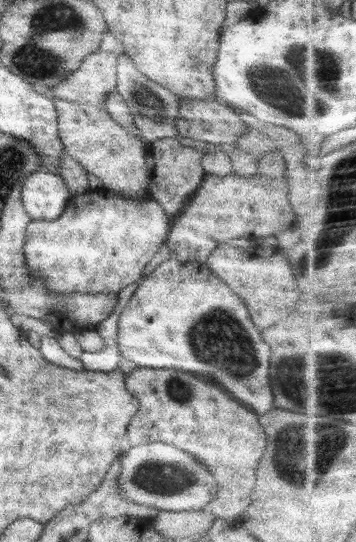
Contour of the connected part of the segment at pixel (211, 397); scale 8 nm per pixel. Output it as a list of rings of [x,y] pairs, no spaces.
[[[138,367],[126,374],[125,384],[126,389],[138,399],[139,405],[127,429],[131,447],[162,441],[186,450],[198,461],[202,461],[220,485],[218,497],[208,505],[208,509],[218,519],[234,524],[234,519],[242,515],[250,503],[250,493],[256,481],[254,473],[267,446],[267,435],[258,421],[258,415],[234,399],[220,384],[182,370]]]

